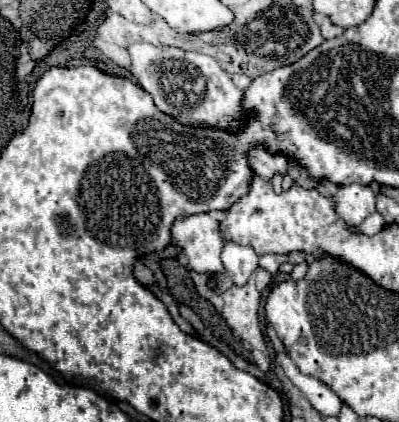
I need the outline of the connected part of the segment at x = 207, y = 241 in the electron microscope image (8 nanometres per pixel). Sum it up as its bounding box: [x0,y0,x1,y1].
[174,214,226,272]

